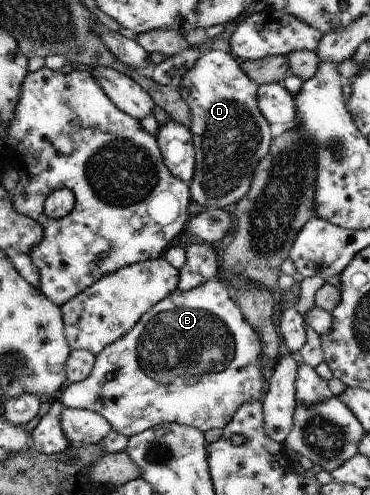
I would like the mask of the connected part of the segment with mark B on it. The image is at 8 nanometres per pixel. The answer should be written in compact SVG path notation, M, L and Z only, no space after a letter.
M220 277L210 279L186 293L174 290L170 297L159 301L150 311L147 311L140 317L140 321L124 335L119 341L115 341L112 345L105 347L98 355L95 355L95 362L93 371L90 375L81 382L71 382L65 390L60 393L59 400L66 409L83 409L90 410L102 415L109 421L112 430L117 431L130 437L150 429L160 423L178 422L179 424L186 424L188 426L196 427L200 431L207 432L214 428L223 429L227 423L232 421L232 417L238 407L246 401L254 401L254 399L262 400L265 392L266 379L270 370L262 365L262 349L260 349L260 337L254 331L254 327L246 323L246 318L241 314L240 308L235 300L232 298L232 293Z

